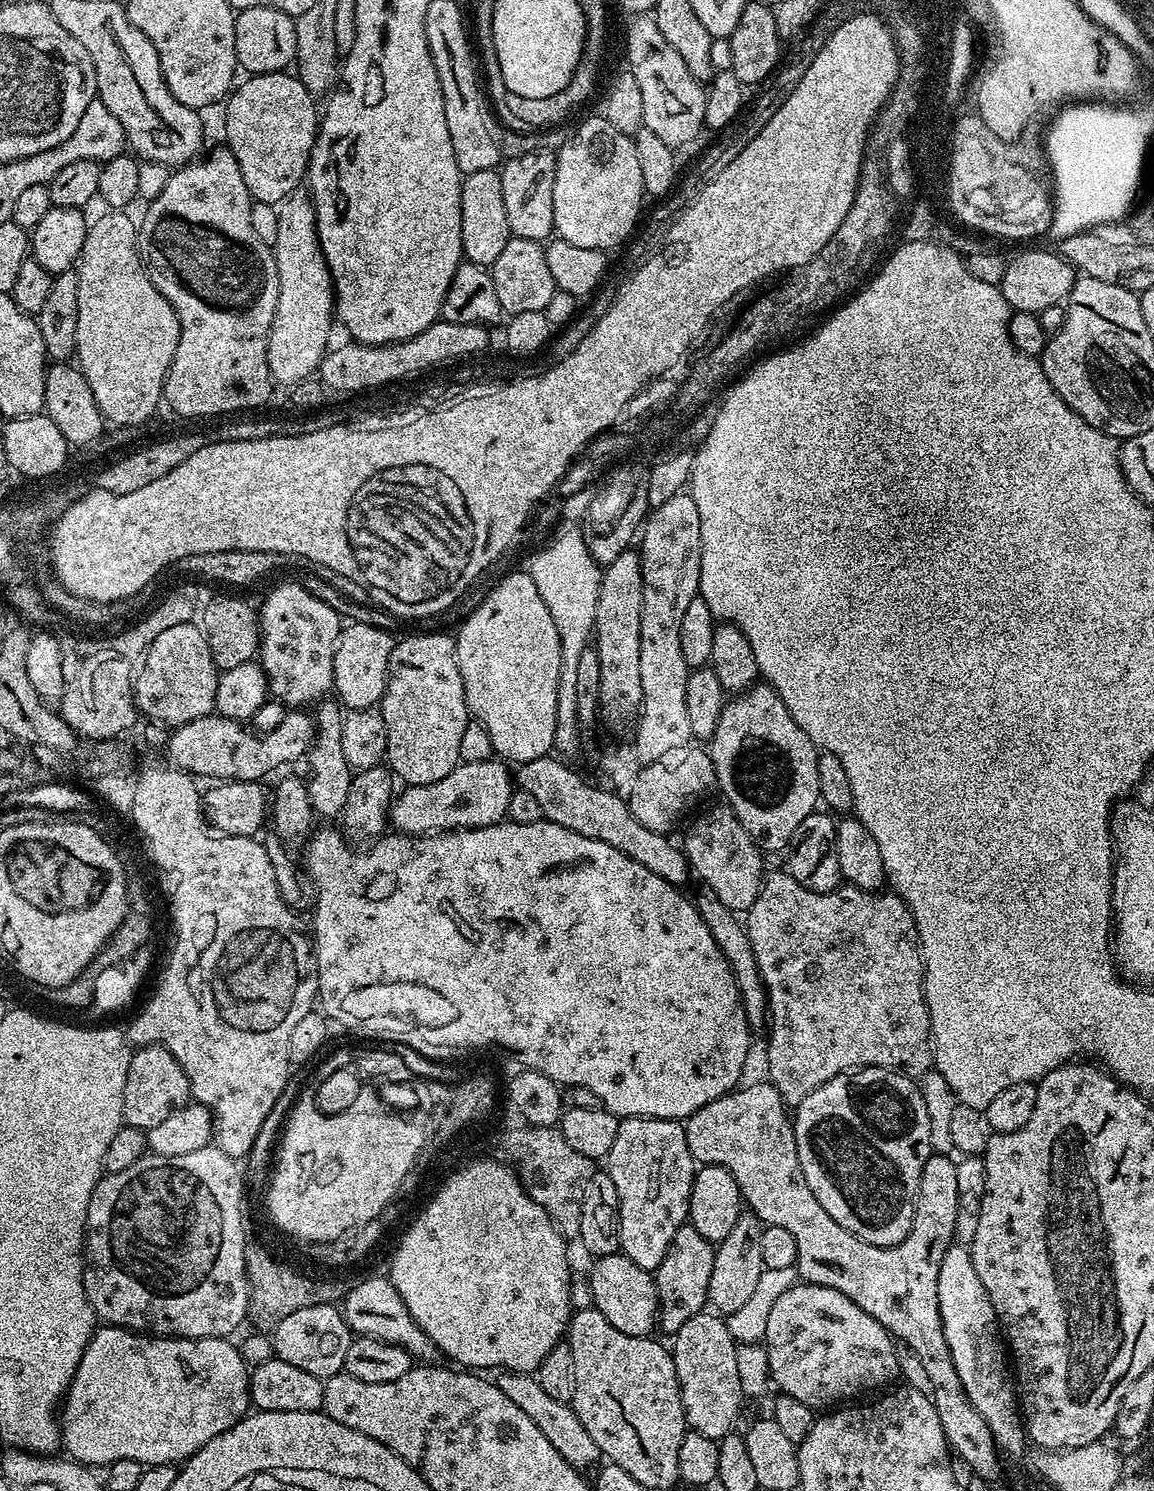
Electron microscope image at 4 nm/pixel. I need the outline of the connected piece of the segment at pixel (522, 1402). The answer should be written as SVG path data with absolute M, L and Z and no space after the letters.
M501 1371L497 1376L500 1377L495 1377L494 1382L500 1387L502 1394L506 1394L506 1398L510 1398L510 1402L514 1402L518 1410L523 1410L530 1417L530 1422L534 1422L534 1426L538 1426L538 1430L546 1434L546 1438L550 1438L550 1446L554 1446L554 1450L558 1450L558 1454L562 1454L562 1458L566 1458L570 1466L587 1470L591 1464L601 1463L600 1447L596 1445L594 1438L590 1438L590 1434L586 1434L586 1426L582 1426L571 1404L563 1404L550 1398L550 1394L542 1390L535 1375L526 1372Z

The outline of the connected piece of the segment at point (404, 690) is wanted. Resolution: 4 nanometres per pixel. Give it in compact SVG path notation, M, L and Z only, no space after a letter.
M428 632L425 636L408 636L405 640L397 639L392 646L390 662L388 663L388 685L384 691L384 696L380 699L378 711L385 720L386 734L388 735L387 767L391 769L399 779L401 776L401 778L405 780L403 782L405 785L433 784L442 778L446 778L446 774L450 774L450 770L454 770L457 764L461 763L460 751L462 750L462 733L466 731L466 726L470 719L466 694L462 686L462 674L458 670L455 639L453 639L451 635L443 636L440 632Z

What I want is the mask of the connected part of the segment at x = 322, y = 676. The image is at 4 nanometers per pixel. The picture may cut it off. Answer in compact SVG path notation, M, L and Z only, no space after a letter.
M280 584L265 598L264 605L259 605L258 615L260 617L260 650L258 653L258 663L264 668L264 673L268 679L269 693L271 693L275 699L277 696L289 709L299 709L301 706L308 706L304 704L312 706L325 699L325 697L333 691L332 675L334 674L334 650L336 649L336 643L340 637L340 630L342 627L342 619L340 620L339 614L336 613L326 601L319 600L310 589L303 588L300 584Z

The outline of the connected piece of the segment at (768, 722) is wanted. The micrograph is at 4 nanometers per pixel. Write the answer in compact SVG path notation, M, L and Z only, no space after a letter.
M757 682L725 703L722 718L718 718L718 730L714 730L710 741L710 753L716 771L715 787L728 799L727 807L742 822L746 834L765 853L783 853L792 843L794 830L821 803L816 743L794 722L790 710L786 710L786 702L778 698L776 691L767 682Z

